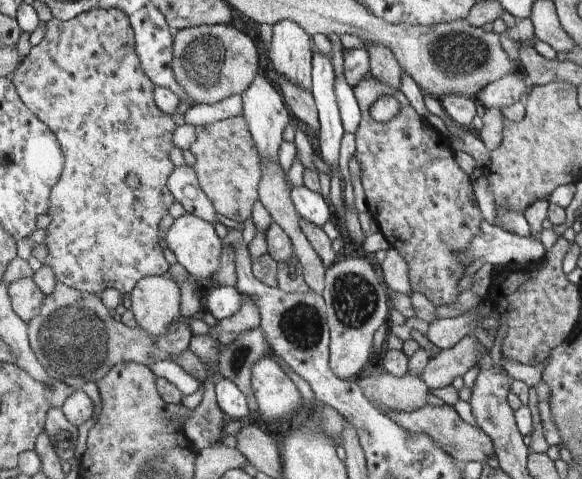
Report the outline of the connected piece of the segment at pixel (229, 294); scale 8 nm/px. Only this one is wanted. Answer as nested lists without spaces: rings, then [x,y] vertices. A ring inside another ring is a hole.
[[[206,286],[206,312],[212,314],[216,320],[222,320],[240,310],[244,296],[236,287]]]

